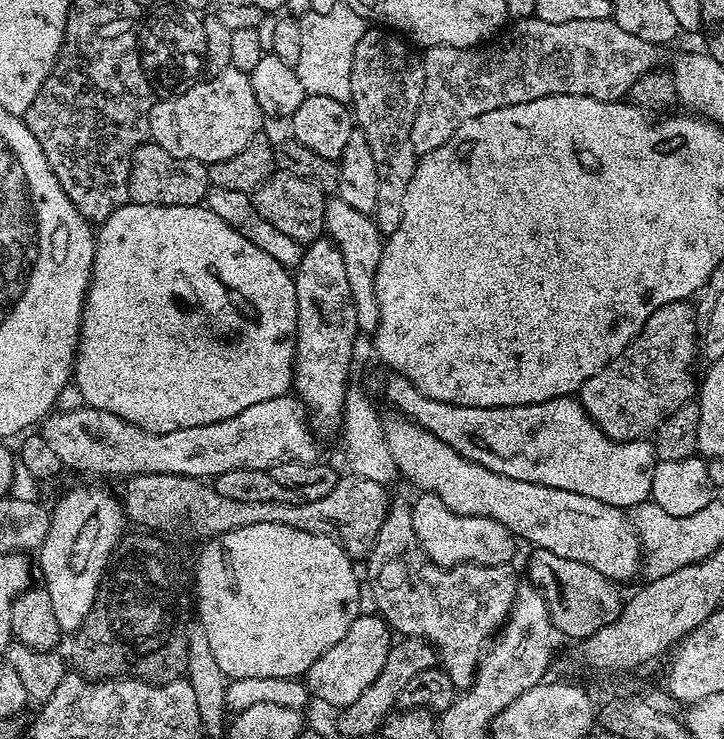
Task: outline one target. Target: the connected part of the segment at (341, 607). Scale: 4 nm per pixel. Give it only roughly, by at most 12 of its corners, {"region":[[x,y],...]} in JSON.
{"region":[[242,526],[196,560],[222,674],[303,677],[361,616],[330,536]]}

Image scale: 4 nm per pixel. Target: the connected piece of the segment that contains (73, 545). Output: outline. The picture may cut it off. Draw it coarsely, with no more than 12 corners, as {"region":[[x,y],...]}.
{"region":[[72,488],[38,549],[61,633],[75,634],[125,535],[124,505]]}

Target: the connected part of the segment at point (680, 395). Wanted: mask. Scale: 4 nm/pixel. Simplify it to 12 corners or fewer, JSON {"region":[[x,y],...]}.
{"region":[[675,300],[580,387],[612,440],[694,396],[696,309]]}

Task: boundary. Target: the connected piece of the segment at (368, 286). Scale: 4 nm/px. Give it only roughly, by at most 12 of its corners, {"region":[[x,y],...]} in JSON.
{"region":[[338,198],[324,230],[346,262],[356,323],[371,329],[385,241],[367,212]]}

